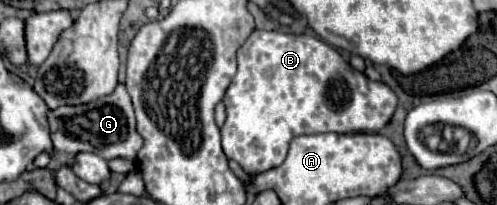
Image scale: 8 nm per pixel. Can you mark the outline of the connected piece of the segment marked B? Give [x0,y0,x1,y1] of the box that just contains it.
[224,30,398,172]

